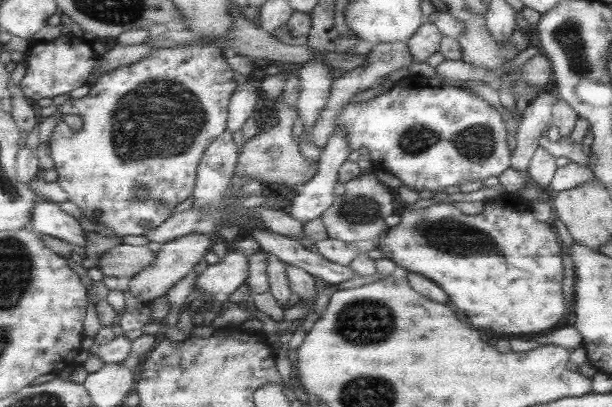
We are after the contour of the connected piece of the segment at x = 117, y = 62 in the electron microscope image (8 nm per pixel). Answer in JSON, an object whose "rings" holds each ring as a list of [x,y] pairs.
{"rings":[[[147,44],[139,46],[119,45],[101,57],[97,68],[95,68],[95,74],[99,73],[101,76],[108,75],[115,70],[125,68],[125,66],[137,64],[143,58],[147,58],[153,50],[155,50],[155,47],[149,47]]]}

